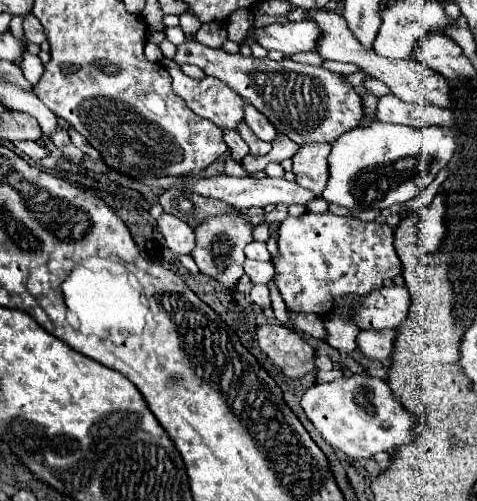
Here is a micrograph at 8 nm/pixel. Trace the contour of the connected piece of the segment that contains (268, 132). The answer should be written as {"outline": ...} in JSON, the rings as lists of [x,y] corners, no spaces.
{"outline":[[[244,104],[244,120],[250,126],[250,130],[264,142],[272,142],[276,136],[276,128],[272,122],[252,104]]]}

